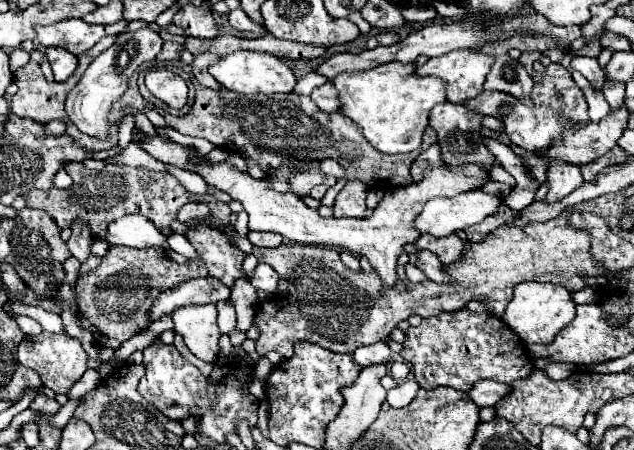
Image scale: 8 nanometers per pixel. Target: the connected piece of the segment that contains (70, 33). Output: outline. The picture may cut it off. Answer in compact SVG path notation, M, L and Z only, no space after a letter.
M66 19L50 27L38 27L38 41L44 47L62 47L74 55L80 55L94 47L104 35L120 35L128 21L118 21L114 25L88 25L82 19Z

